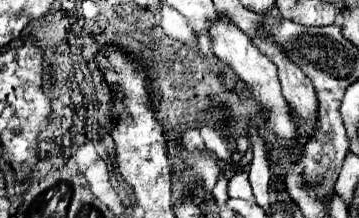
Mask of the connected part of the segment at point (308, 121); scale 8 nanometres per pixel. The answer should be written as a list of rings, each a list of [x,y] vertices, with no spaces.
[[[256,38],[254,40],[256,48],[266,52],[266,56],[270,56],[270,60],[276,64],[278,68],[278,78],[282,84],[282,96],[286,98],[292,116],[298,124],[298,132],[302,138],[310,140],[312,136],[308,132],[314,132],[318,126],[318,116],[314,114],[318,110],[318,100],[316,100],[316,92],[312,82],[302,74],[302,70],[292,64],[284,52],[280,48],[276,48],[276,44],[266,38]]]

